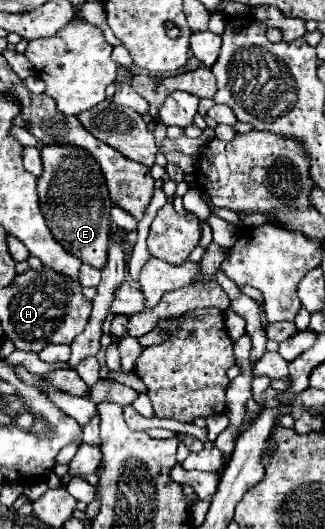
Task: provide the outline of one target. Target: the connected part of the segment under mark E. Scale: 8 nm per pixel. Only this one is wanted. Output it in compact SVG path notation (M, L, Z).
M44 146L42 162L44 174L38 178L38 194L48 228L70 254L94 268L102 268L108 256L108 222L112 202L100 164L86 150L78 150L74 146Z

